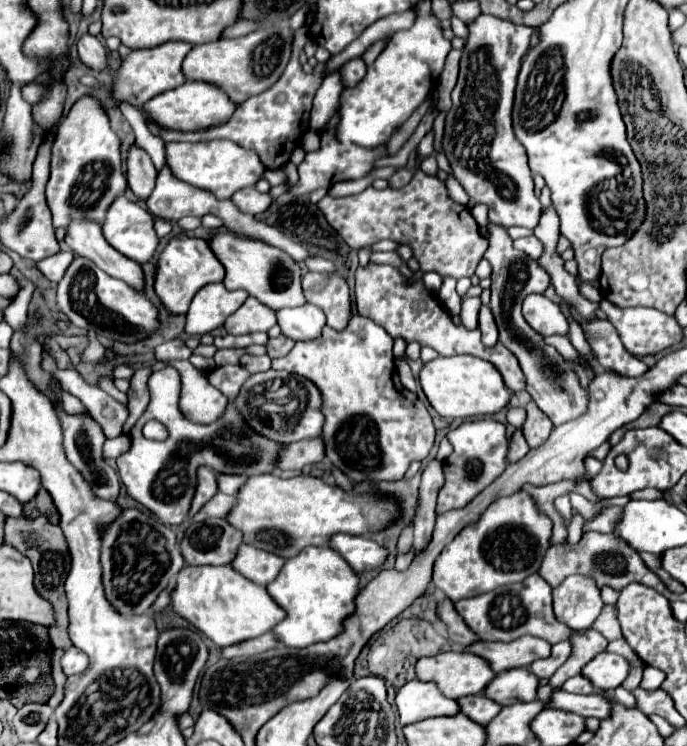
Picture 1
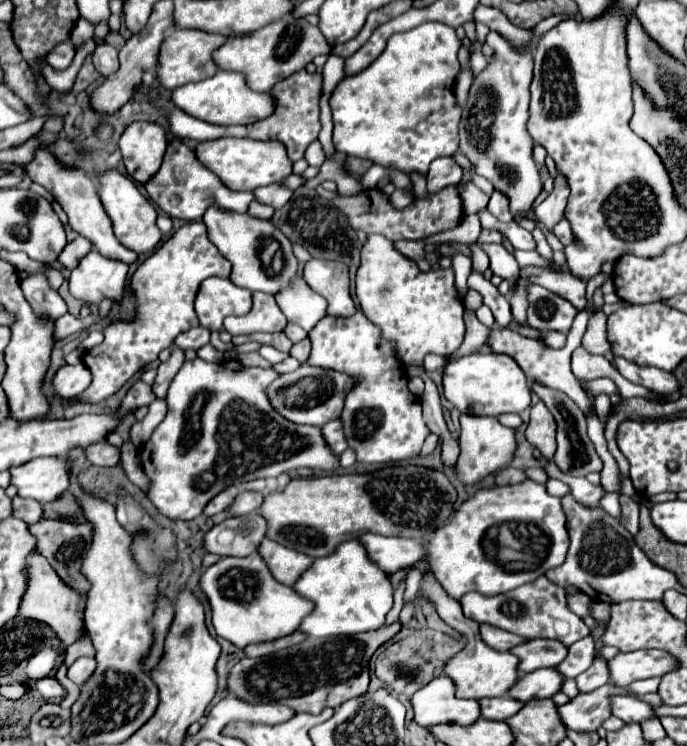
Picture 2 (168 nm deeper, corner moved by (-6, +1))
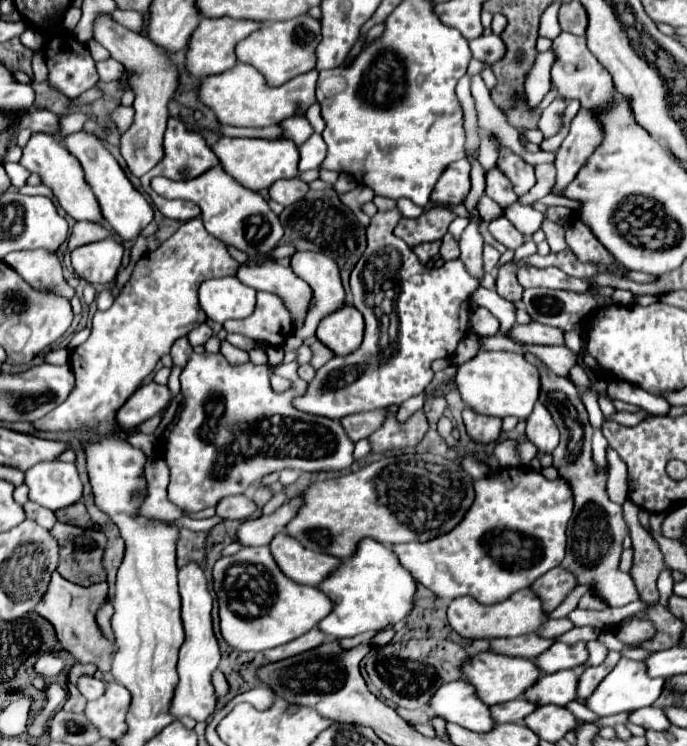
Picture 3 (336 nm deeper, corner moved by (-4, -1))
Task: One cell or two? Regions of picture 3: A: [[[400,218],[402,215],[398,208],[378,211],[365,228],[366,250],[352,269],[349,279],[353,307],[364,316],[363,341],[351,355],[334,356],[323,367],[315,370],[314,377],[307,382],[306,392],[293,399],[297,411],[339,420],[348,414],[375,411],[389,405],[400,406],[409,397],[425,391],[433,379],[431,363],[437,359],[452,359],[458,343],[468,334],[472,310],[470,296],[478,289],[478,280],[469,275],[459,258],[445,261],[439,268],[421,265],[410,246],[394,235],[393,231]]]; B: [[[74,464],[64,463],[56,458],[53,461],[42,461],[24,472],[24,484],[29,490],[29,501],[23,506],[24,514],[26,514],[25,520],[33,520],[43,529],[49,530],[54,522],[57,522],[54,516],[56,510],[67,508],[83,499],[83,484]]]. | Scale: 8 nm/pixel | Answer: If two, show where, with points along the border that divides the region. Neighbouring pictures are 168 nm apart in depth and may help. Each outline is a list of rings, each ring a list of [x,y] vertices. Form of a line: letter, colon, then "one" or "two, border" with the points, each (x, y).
A: one
B: two, border (29, 500), (46, 506), (53, 512)

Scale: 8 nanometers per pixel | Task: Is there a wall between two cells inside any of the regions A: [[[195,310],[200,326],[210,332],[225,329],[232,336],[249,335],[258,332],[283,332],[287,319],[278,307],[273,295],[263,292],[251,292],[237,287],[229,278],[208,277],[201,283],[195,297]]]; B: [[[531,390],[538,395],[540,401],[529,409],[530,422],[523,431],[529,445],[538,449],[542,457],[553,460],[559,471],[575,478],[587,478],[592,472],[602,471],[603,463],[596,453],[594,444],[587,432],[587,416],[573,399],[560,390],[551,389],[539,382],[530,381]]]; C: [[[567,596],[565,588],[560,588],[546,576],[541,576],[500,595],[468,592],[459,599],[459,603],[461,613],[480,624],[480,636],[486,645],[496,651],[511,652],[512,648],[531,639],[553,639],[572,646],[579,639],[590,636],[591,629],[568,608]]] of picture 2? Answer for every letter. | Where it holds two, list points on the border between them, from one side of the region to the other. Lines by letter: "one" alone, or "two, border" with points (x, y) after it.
A: two, border (253, 292), (252, 304), (249, 310), (244, 314), (227, 316), (222, 321), (223, 327)
B: two, border (540, 400), (556, 424), (556, 447), (553, 459)
C: two, border (480, 624), (491, 624), (497, 628), (520, 634), (529, 639)

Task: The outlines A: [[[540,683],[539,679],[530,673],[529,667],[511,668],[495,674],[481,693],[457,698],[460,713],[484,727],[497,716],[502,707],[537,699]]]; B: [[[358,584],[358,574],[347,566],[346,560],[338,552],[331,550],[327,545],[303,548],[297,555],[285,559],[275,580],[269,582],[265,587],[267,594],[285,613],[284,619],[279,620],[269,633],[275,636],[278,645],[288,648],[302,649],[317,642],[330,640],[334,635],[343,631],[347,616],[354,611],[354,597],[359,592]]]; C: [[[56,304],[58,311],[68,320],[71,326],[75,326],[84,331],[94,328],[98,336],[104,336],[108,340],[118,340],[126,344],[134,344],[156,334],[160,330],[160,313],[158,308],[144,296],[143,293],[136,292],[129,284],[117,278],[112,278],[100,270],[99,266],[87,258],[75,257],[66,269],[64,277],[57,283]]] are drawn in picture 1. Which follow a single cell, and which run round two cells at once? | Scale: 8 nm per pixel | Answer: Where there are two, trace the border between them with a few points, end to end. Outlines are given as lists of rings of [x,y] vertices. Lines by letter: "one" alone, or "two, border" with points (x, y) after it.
A: two, border (480, 693), (490, 697), (502, 706)
B: one
C: one

